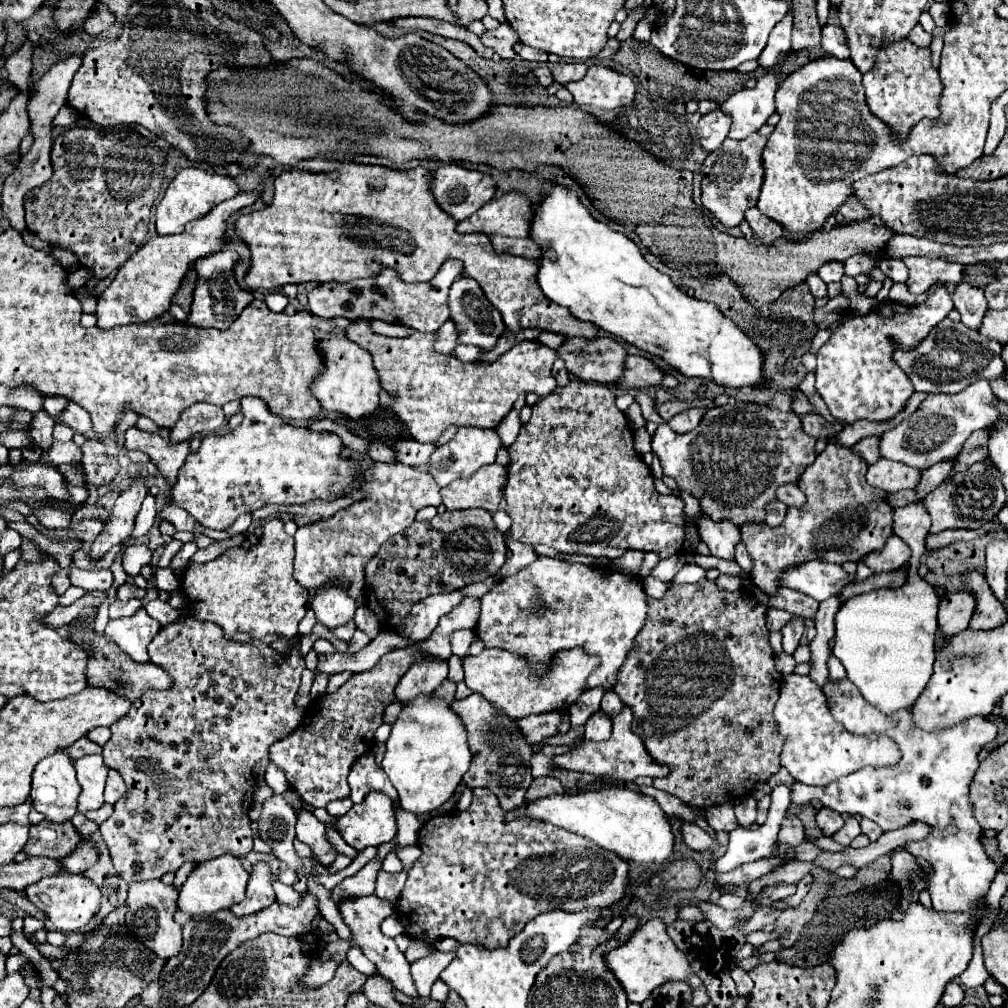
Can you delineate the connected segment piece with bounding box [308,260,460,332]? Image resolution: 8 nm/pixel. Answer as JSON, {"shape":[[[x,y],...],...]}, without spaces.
{"shape":[[[448,260],[448,264],[440,268],[434,280],[424,284],[404,284],[392,270],[380,272],[380,276],[368,280],[354,280],[350,284],[336,284],[336,282],[322,284],[310,292],[308,308],[314,316],[320,318],[336,318],[336,316],[344,316],[350,320],[374,318],[374,320],[384,320],[388,324],[410,326],[418,332],[436,332],[446,320],[450,320],[448,290],[456,280],[456,276],[460,276],[460,264]]]}

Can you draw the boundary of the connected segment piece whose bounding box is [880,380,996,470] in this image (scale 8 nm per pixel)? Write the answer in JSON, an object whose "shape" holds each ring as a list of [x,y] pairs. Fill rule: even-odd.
{"shape":[[[976,380],[958,394],[928,394],[928,398],[920,404],[920,408],[914,414],[904,418],[892,430],[880,434],[880,456],[900,460],[918,470],[926,470],[938,462],[952,460],[960,452],[964,440],[974,430],[980,430],[996,420],[996,408],[992,406],[994,400],[996,396],[992,394],[988,380]]]}

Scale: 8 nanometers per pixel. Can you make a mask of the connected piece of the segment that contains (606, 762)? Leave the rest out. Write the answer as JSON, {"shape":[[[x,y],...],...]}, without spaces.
{"shape":[[[624,706],[621,711],[615,714],[609,714],[612,717],[613,732],[612,738],[606,742],[582,742],[578,744],[578,748],[570,754],[562,754],[552,758],[552,762],[556,766],[562,766],[566,770],[576,770],[576,772],[586,772],[598,778],[610,778],[610,780],[618,780],[618,782],[632,782],[638,776],[650,776],[650,778],[664,778],[670,774],[670,768],[666,764],[658,764],[648,750],[644,748],[644,742],[640,740],[640,736],[636,736],[630,730],[630,722],[632,722],[632,711]]]}

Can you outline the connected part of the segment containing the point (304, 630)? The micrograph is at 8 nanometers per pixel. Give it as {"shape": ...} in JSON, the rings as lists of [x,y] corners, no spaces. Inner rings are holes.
{"shape":[[[307,604],[307,608],[308,609],[305,617],[301,620],[300,624],[298,625],[298,631],[300,636],[304,636],[310,633],[317,622],[314,612],[312,611],[309,604]]]}

